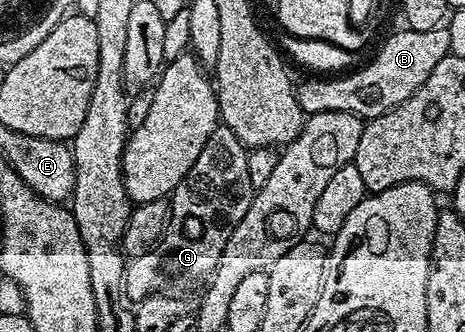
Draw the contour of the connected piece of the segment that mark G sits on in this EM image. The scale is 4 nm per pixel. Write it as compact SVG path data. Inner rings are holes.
M217 124L210 132L202 152L198 152L198 160L194 160L194 168L172 189L164 235L146 256L131 259L125 267L124 297L129 303L135 304L152 294L188 296L212 277L230 232L238 228L252 203L254 187L246 172L248 152L249 148L228 126Z

